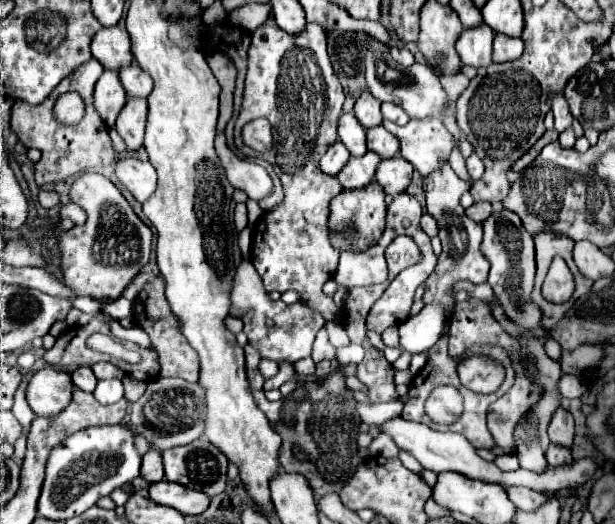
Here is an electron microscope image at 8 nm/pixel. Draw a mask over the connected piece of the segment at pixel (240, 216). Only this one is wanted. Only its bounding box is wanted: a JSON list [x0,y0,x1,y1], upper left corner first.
[234,204,248,230]

